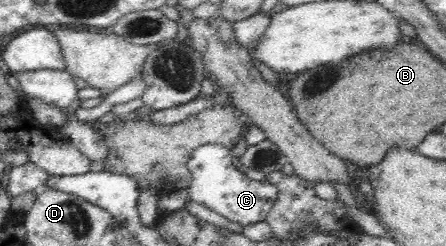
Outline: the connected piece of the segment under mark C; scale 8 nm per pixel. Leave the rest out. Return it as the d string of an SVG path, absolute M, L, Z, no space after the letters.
M204 144L192 151L187 161L191 173L187 188L190 199L243 227L265 220L276 202L276 186L267 180L258 181L246 177L232 164L233 154L226 146Z

